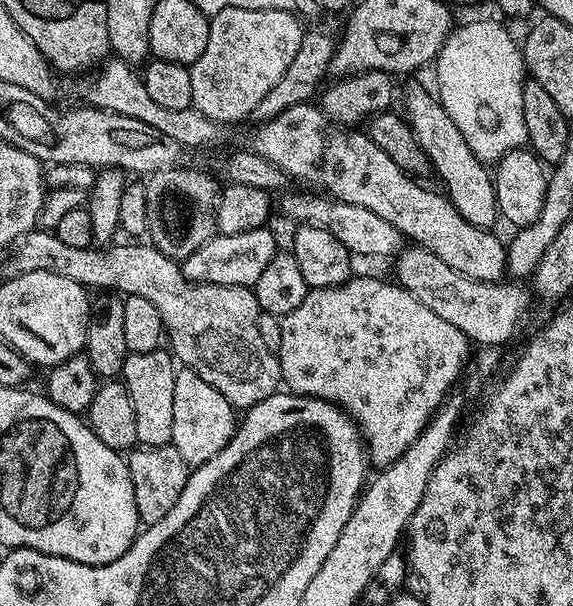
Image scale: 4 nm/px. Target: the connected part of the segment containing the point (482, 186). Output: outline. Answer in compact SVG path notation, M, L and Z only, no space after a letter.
M416 80L405 81L408 83L404 86L403 113L422 152L426 152L431 169L434 174L436 170L441 184L445 186L443 189L446 191L446 196L452 201L462 220L470 220L470 224L475 226L495 227L495 222L498 222L496 183L489 167L474 156L470 144L466 144L462 132L458 132L458 124L450 120L439 97L429 87L428 91L422 83L412 81Z

